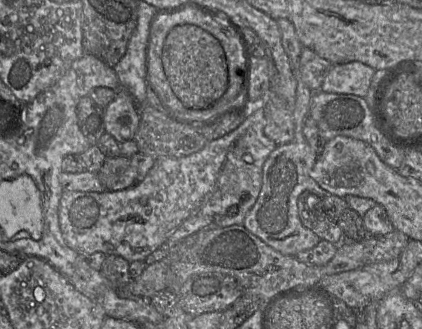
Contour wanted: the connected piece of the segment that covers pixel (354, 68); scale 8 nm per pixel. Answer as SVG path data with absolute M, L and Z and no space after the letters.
M358 61L333 65L320 90L365 98L375 72L375 69Z

